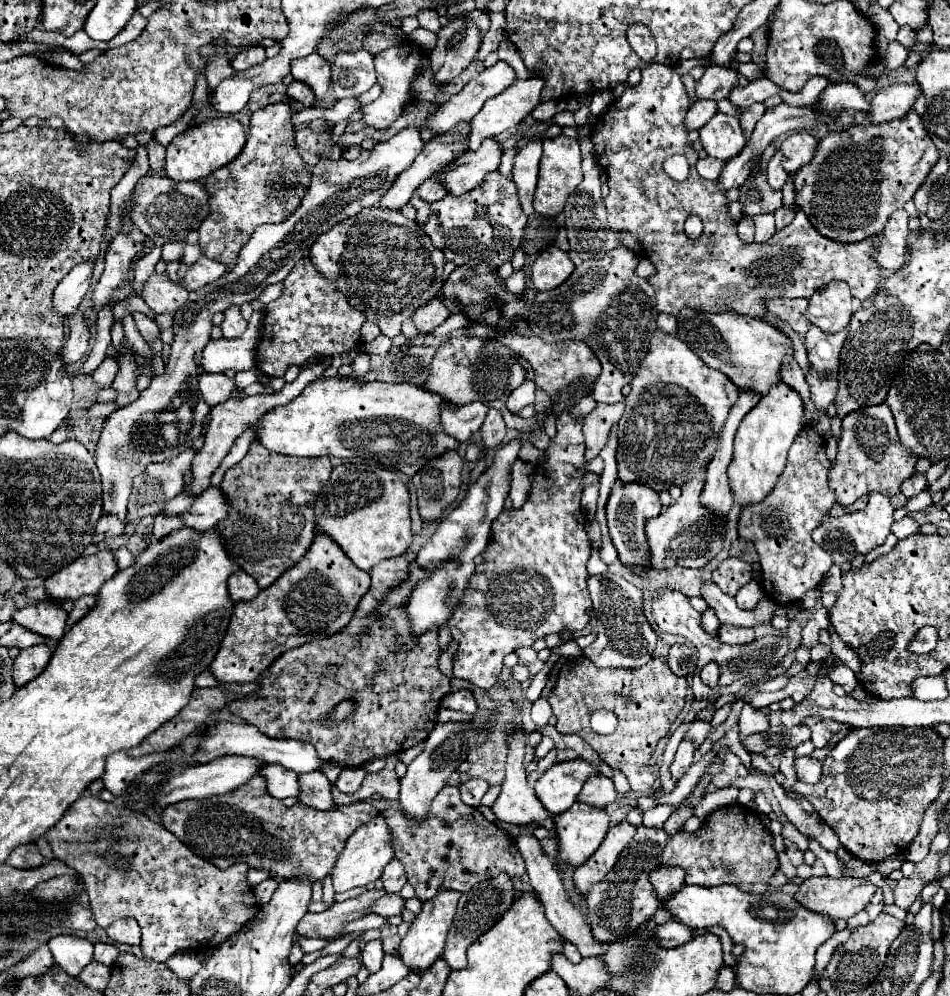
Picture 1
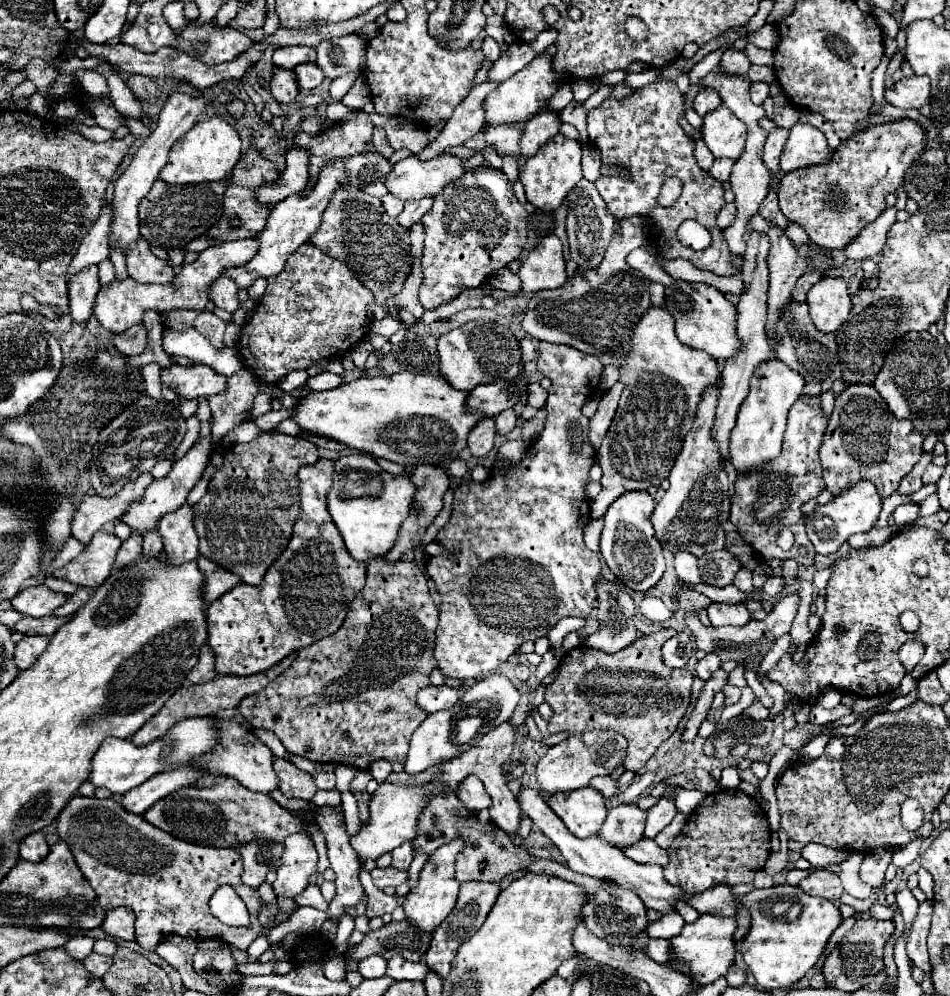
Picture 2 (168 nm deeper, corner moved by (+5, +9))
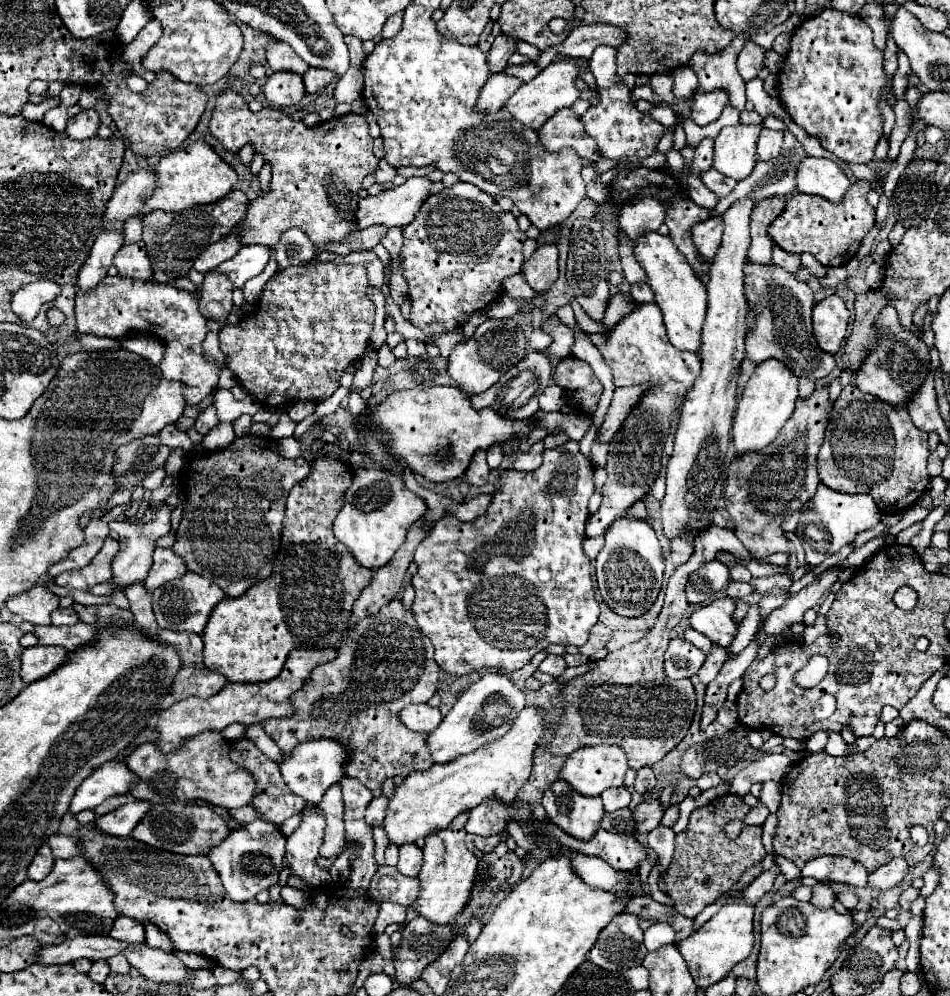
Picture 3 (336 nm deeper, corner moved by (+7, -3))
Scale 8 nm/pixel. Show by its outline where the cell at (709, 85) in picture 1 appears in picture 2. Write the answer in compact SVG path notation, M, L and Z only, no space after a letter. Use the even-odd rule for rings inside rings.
M729 48L729 50L723 52L719 66L729 74L747 74L747 70L751 68L751 62L749 62L749 58L745 56L743 50Z

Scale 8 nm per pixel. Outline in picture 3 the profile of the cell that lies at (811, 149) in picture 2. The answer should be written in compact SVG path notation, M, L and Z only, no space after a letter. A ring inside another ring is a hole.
M807 156L797 168L795 182L797 190L803 194L817 194L831 202L839 202L851 180L833 160Z

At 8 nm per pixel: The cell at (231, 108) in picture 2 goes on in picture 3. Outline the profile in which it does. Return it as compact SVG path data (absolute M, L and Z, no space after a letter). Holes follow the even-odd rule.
M225 90L217 98L217 106L213 110L209 130L231 152L239 152L243 144L251 144L255 152L263 154L265 162L269 162L273 168L271 192L267 196L261 196L249 202L249 214L245 218L245 224L249 228L239 228L239 238L237 238L241 244L273 246L279 242L279 238L287 229L295 227L301 228L309 236L315 248L323 250L329 244L343 242L349 234L355 234L359 230L357 216L355 216L359 208L357 192L361 188L363 178L375 172L379 162L373 154L373 138L367 130L365 116L345 114L309 128L303 122L291 120L283 110L263 108L259 112L251 112L239 94L235 94L233 90Z

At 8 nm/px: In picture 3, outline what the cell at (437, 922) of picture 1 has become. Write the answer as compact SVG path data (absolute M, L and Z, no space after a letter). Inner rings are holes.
M467 812L457 816L453 824L449 824L445 830L425 838L423 868L419 872L421 888L411 908L417 912L417 916L423 916L433 924L451 924L451 920L455 920L457 914L465 910L473 892L477 858L465 846L465 822L467 822Z

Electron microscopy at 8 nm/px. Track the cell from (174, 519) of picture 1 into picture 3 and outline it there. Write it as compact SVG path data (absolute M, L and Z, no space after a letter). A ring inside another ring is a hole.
M135 582L125 588L125 596L131 602L131 612L135 614L135 624L145 630L147 634L157 634L157 622L153 616L153 600L151 592L147 590L145 582Z

